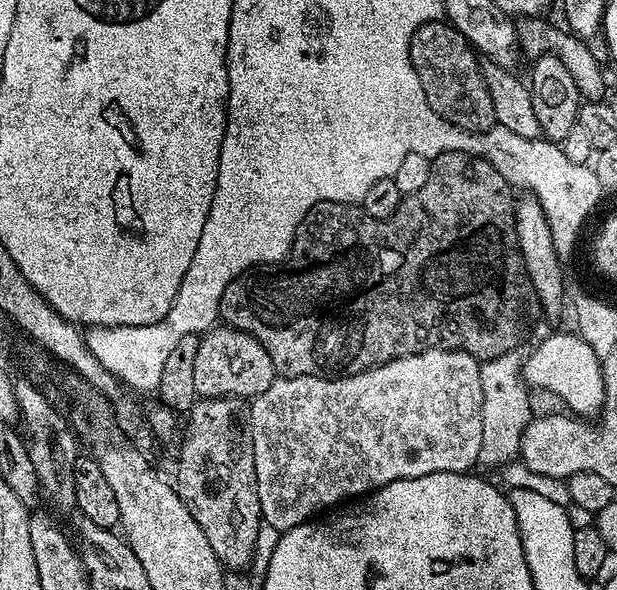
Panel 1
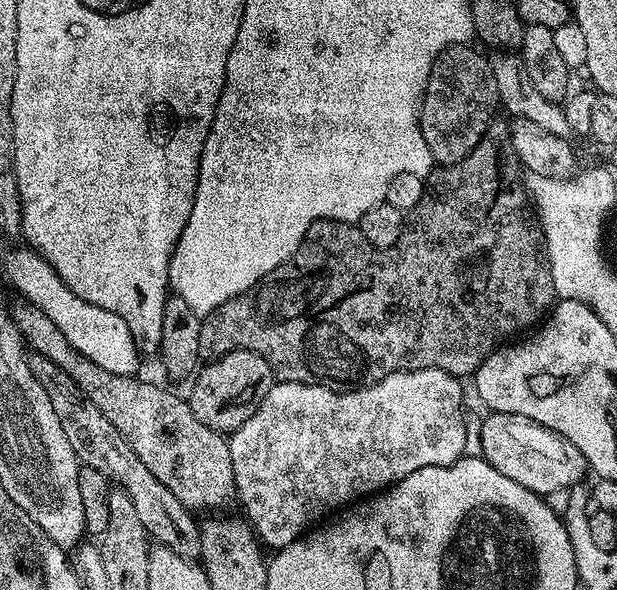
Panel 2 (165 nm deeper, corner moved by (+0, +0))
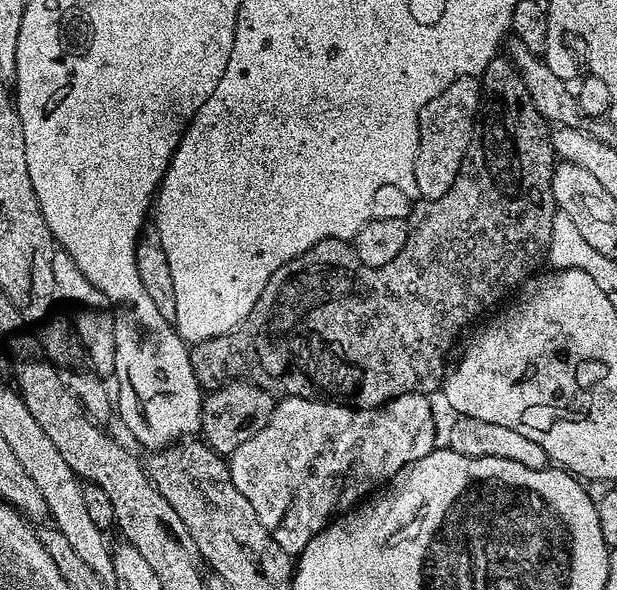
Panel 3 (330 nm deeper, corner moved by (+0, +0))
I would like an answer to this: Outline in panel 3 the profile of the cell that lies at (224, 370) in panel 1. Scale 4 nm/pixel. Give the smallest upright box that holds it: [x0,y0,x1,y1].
[200,380,277,457]

